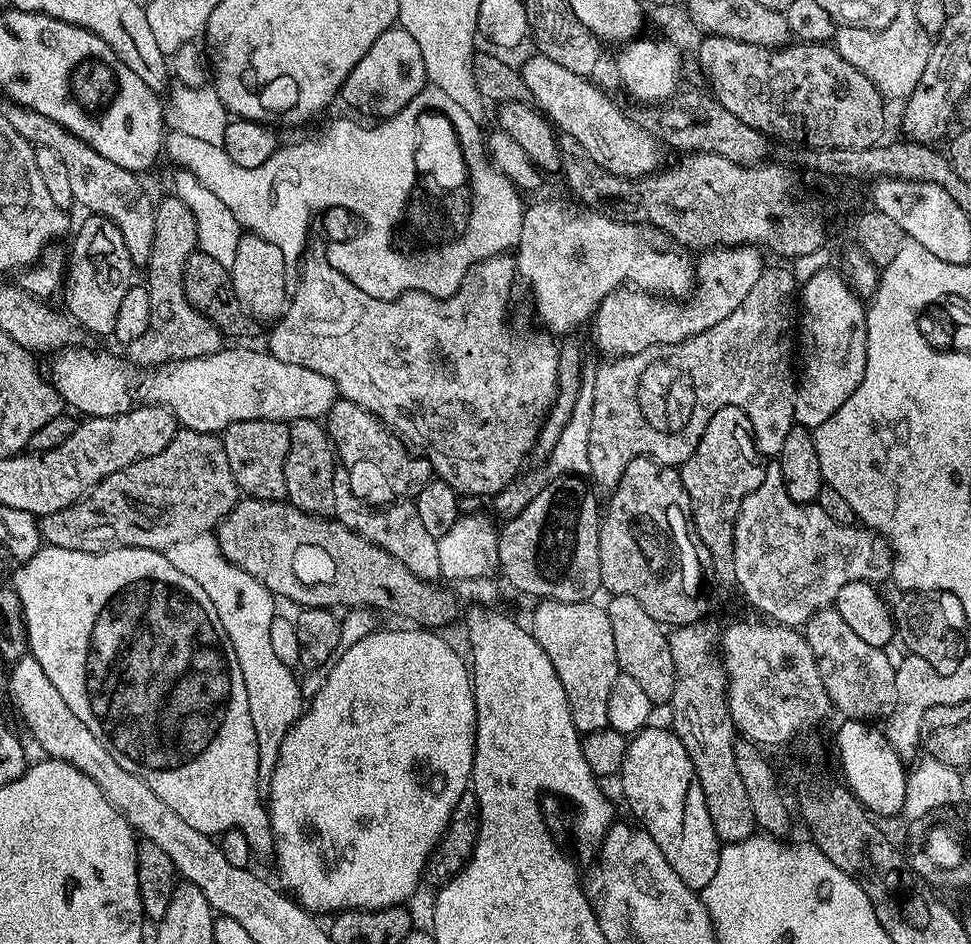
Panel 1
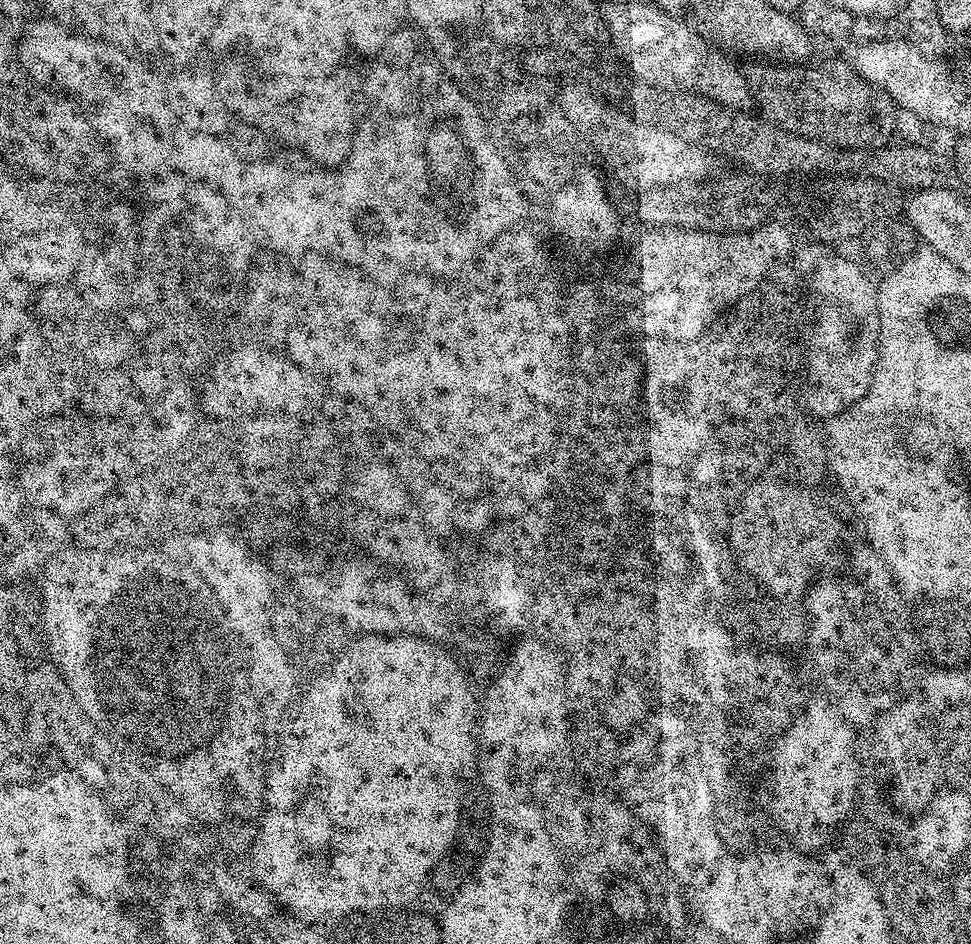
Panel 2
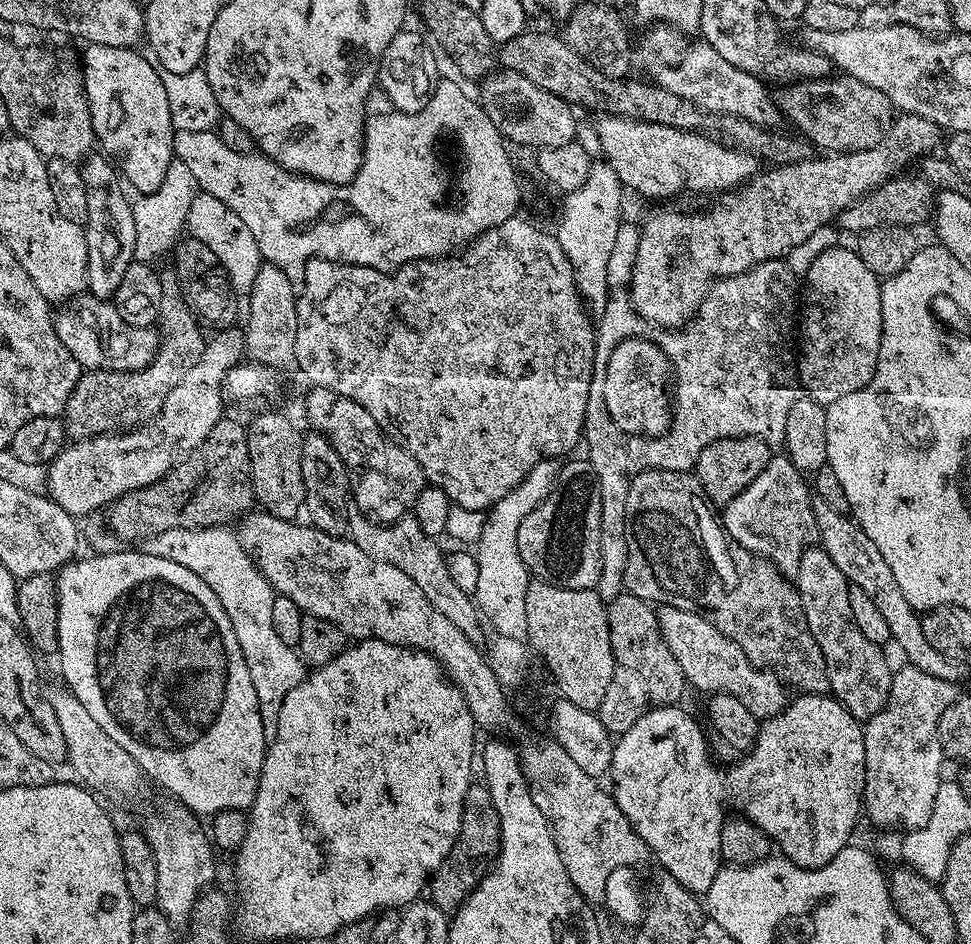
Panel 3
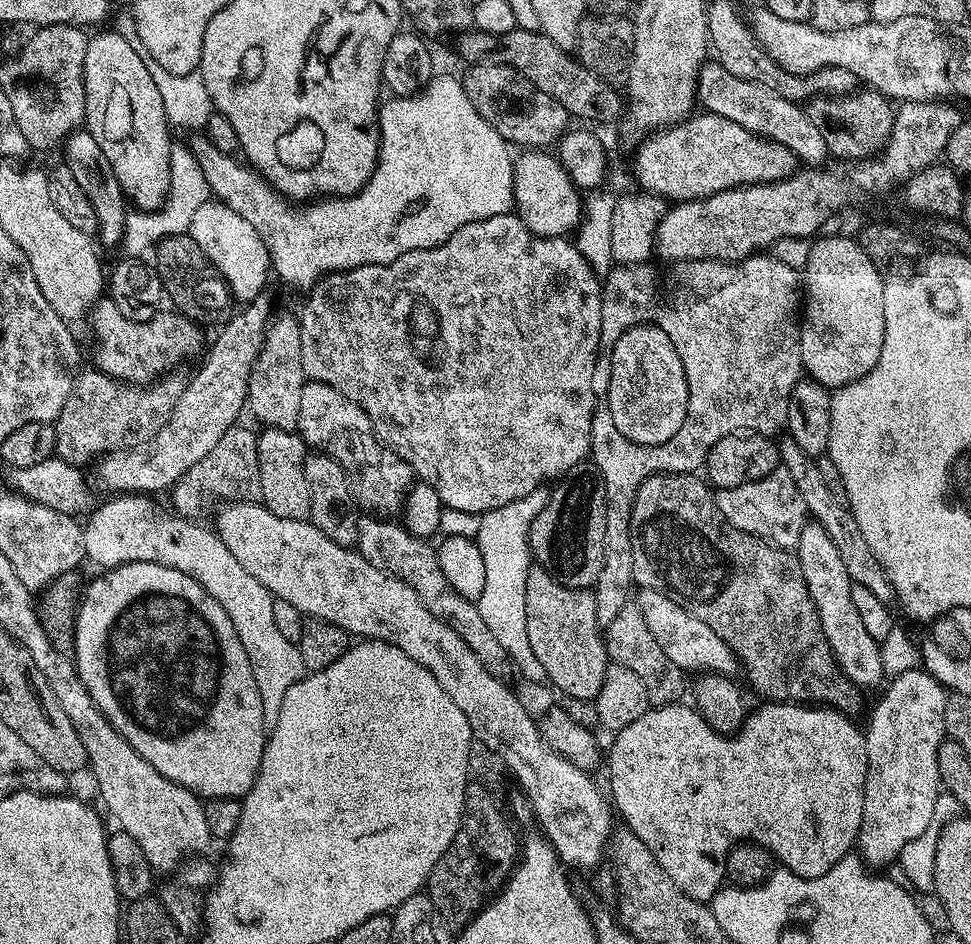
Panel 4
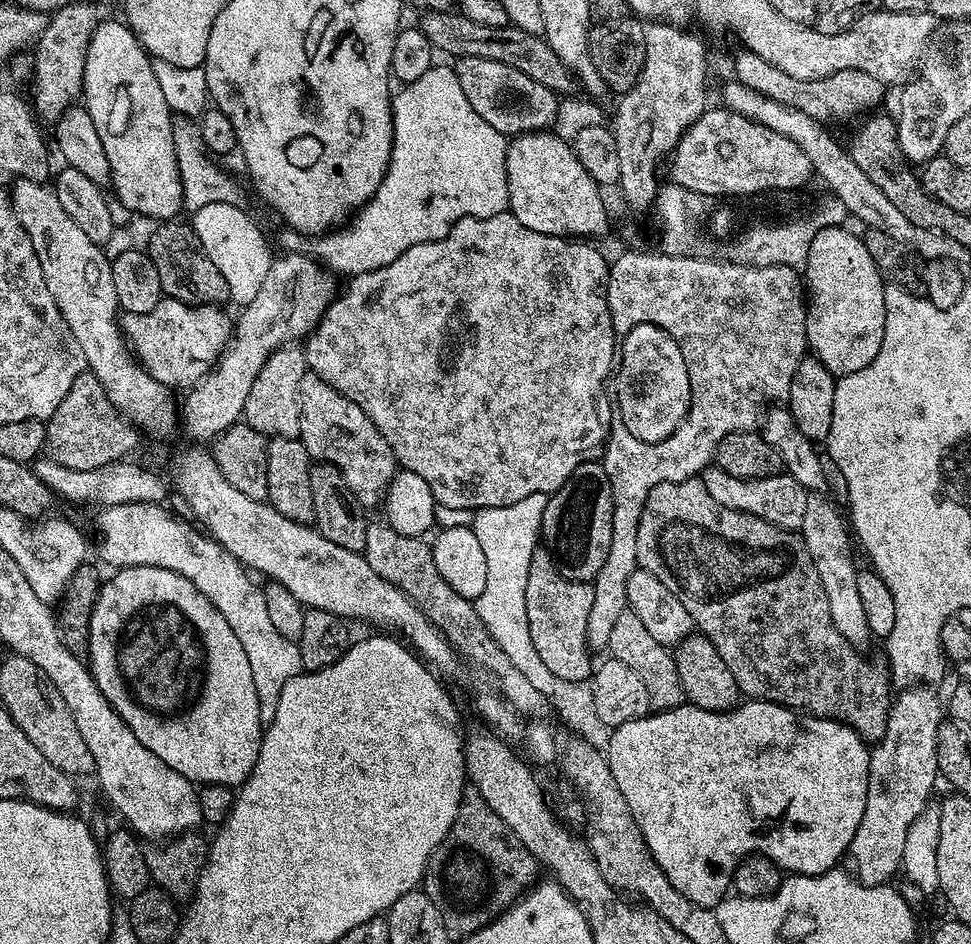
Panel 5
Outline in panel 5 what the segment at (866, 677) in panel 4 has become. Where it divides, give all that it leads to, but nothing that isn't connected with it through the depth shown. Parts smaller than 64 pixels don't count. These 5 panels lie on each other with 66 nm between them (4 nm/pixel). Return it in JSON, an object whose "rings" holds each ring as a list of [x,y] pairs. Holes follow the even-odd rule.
{"rings":[[[812,494],[808,497],[806,512],[803,514],[800,527],[800,537],[814,562],[815,572],[826,594],[827,605],[830,606],[831,621],[834,622],[835,629],[842,634],[848,644],[855,648],[862,648],[862,645],[870,640],[872,635],[858,593],[859,569],[850,556],[850,534],[845,521],[843,524],[834,508],[836,506],[826,496],[825,499],[820,495],[822,494]]]}

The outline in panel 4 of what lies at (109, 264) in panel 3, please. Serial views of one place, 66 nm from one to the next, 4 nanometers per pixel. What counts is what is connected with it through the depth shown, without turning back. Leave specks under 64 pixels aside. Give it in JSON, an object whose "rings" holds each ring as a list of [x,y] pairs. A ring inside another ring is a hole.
{"rings":[[[77,130],[70,133],[62,145],[63,152],[63,163],[68,165],[70,174],[74,174],[78,186],[82,186],[86,198],[90,198],[90,206],[94,206],[96,236],[99,243],[101,245],[104,243],[108,248],[114,247],[115,244],[117,247],[124,238],[126,214],[129,209],[126,207],[126,197],[122,186],[118,186],[114,166],[110,166],[110,158],[106,158],[106,154],[102,154],[102,147],[87,130]]]}

